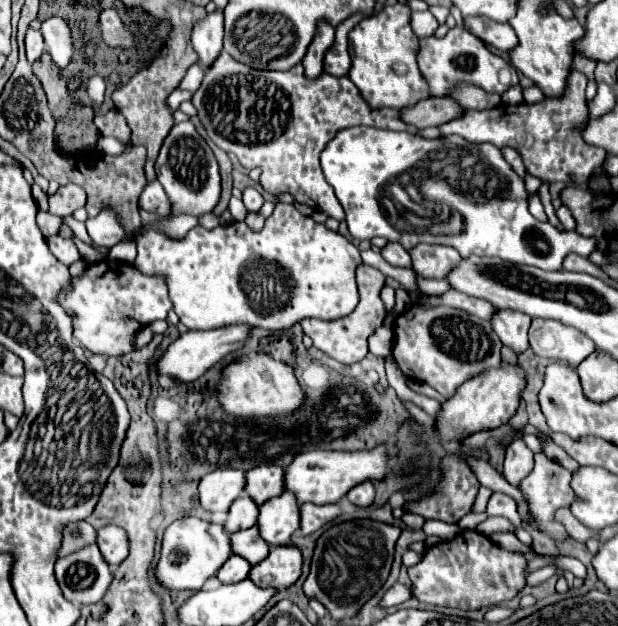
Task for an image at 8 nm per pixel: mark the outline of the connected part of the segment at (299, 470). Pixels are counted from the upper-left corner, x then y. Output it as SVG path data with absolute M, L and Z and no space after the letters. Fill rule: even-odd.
M385 448L369 452L333 452L333 450L307 450L295 454L293 462L285 468L285 490L295 494L299 502L329 504L343 498L355 484L363 480L383 478L391 470Z

